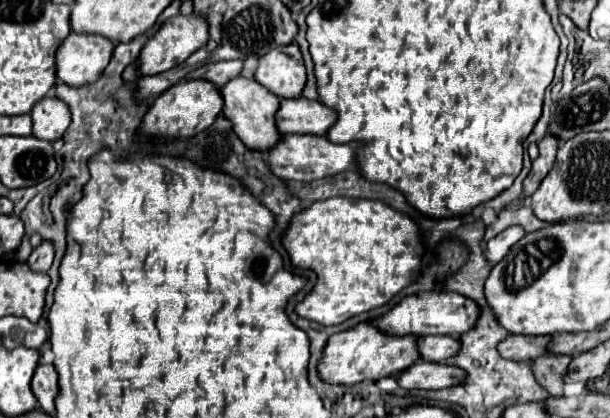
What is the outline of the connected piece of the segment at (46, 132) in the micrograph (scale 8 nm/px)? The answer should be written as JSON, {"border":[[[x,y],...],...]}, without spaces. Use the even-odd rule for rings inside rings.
{"border":[[[46,96],[32,108],[32,120],[36,138],[56,142],[62,138],[62,134],[70,124],[68,104],[54,96]]]}

